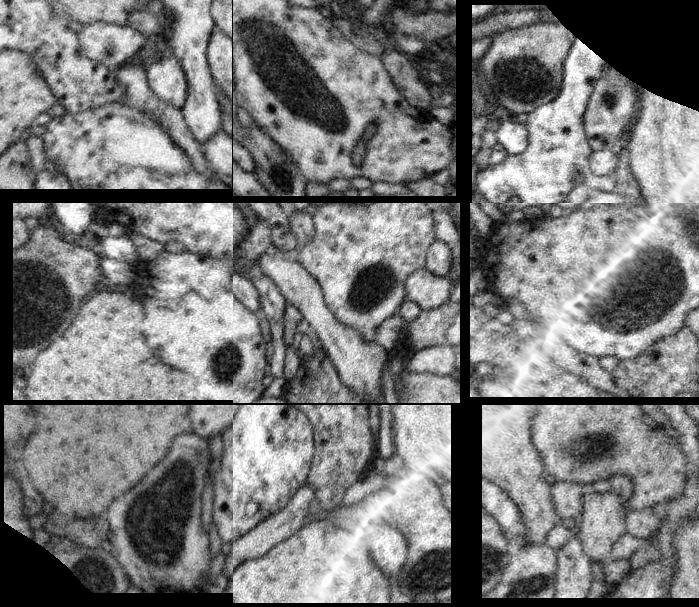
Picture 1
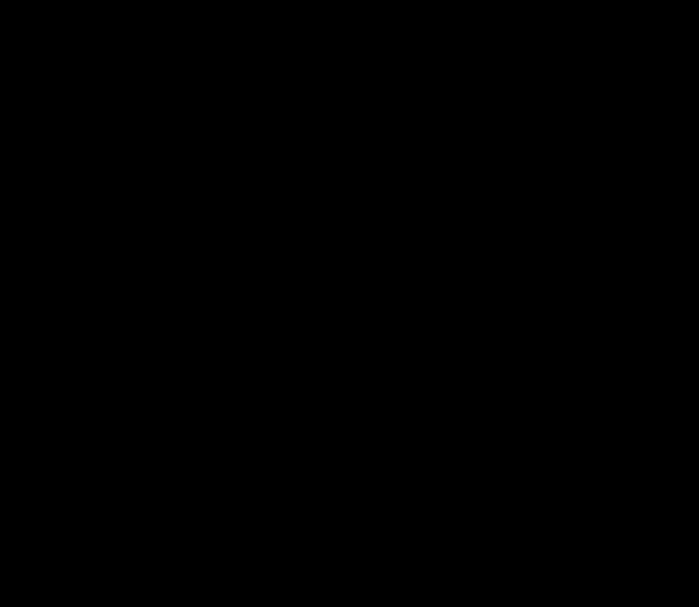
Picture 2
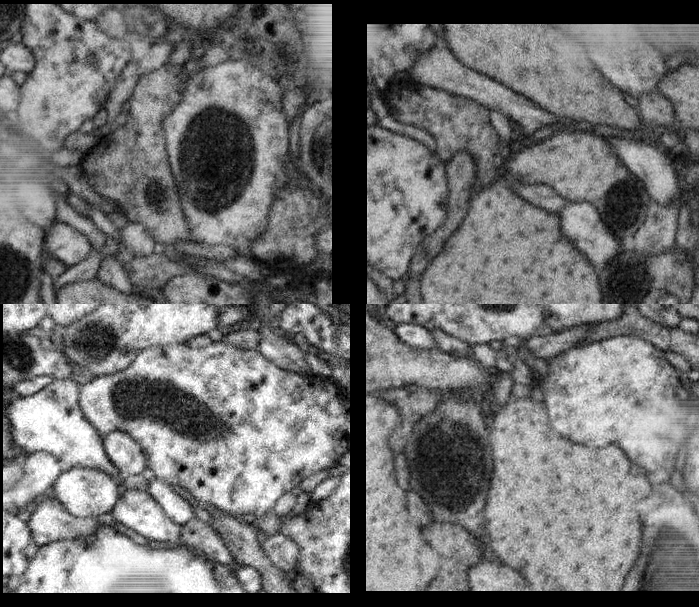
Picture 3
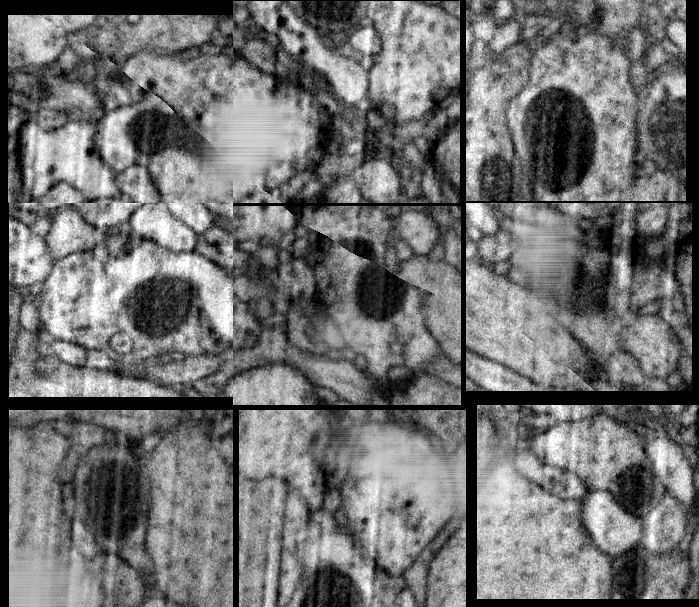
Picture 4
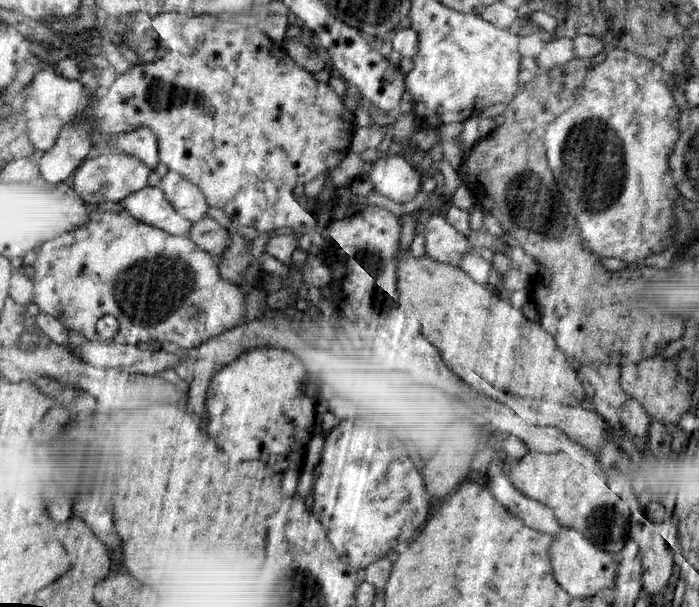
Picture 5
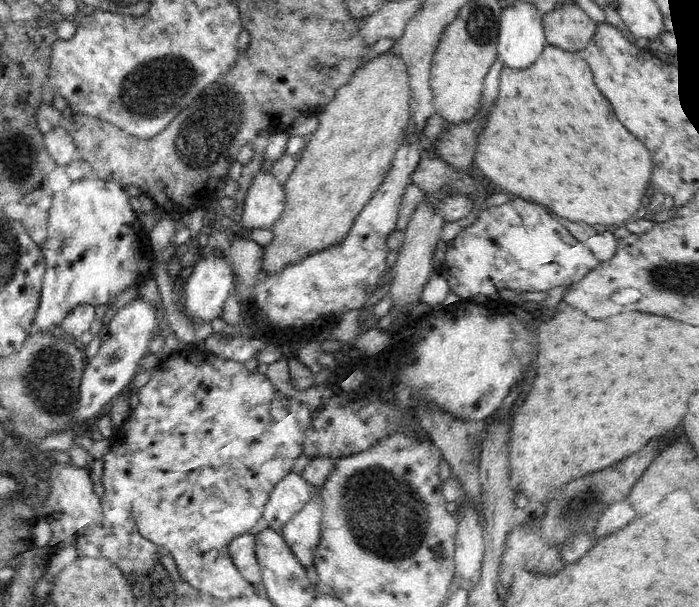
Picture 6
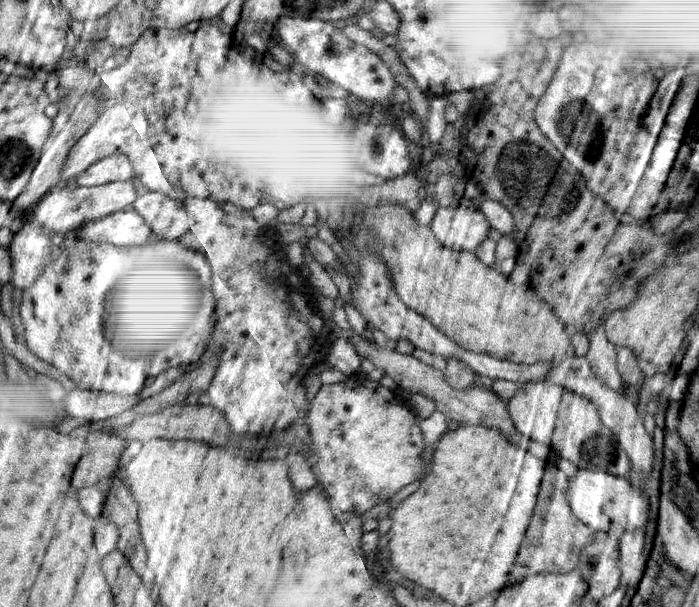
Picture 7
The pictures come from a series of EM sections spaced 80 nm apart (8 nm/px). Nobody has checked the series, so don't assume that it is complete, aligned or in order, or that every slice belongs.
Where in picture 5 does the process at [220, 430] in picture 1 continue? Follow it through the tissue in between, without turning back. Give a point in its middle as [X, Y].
[257, 406]

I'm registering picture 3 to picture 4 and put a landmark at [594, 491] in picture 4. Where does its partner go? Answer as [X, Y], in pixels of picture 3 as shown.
[585, 208]

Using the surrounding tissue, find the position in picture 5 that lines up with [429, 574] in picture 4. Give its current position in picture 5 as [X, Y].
[392, 575]

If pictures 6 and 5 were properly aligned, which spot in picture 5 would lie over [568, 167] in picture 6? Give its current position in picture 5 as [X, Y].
[449, 581]

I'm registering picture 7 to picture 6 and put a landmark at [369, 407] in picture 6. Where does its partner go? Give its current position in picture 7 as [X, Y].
[239, 263]

